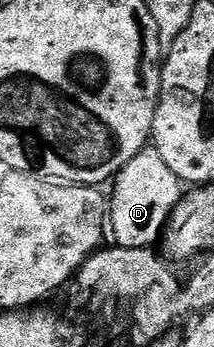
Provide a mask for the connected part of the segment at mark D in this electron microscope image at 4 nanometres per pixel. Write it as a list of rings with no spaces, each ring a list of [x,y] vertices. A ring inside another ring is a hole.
[[[151,145],[145,147],[116,174],[111,187],[112,199],[110,195],[110,202],[106,207],[107,238],[122,249],[151,248],[159,244],[164,226],[182,194],[180,179],[174,169],[170,169],[166,161],[162,161],[162,153],[158,153]]]

